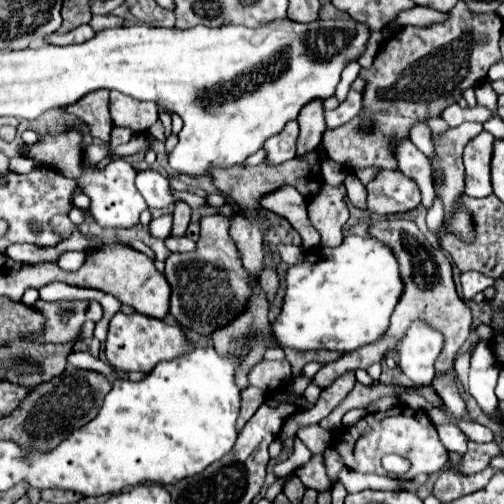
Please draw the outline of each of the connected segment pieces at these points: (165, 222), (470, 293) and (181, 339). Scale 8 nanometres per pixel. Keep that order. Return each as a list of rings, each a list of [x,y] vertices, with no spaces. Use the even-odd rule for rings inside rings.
[[[162,215],[158,219],[152,219],[150,233],[158,239],[166,239],[172,233],[172,215]]]
[[[466,271],[462,273],[462,289],[464,289],[464,299],[470,301],[476,293],[482,293],[486,287],[490,287],[494,281],[476,273],[476,271]]]
[[[116,313],[110,321],[110,331],[106,339],[106,359],[114,369],[126,373],[130,371],[150,373],[160,361],[168,361],[190,351],[192,347],[188,345],[188,339],[178,325],[168,325],[166,321],[152,319],[140,313],[132,313],[132,315]]]

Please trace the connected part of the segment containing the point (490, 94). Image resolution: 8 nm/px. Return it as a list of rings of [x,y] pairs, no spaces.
[[[486,79],[486,81],[480,81],[480,83],[474,87],[474,91],[476,91],[476,101],[478,101],[478,105],[484,105],[484,107],[496,111],[496,99],[498,99],[498,97],[496,97],[496,93],[492,91],[488,79]]]

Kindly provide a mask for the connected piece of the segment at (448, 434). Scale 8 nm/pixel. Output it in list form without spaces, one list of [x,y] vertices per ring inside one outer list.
[[[442,423],[442,425],[436,425],[436,431],[438,431],[438,437],[440,437],[442,445],[448,451],[456,451],[462,457],[466,455],[466,451],[468,451],[468,439],[460,431],[458,425],[454,425],[454,423]]]

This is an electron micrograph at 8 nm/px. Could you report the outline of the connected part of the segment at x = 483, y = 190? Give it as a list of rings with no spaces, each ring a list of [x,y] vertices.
[[[482,131],[464,149],[466,195],[470,195],[470,197],[488,197],[488,195],[492,195],[492,183],[490,183],[492,147],[494,147],[494,137],[490,133]]]

